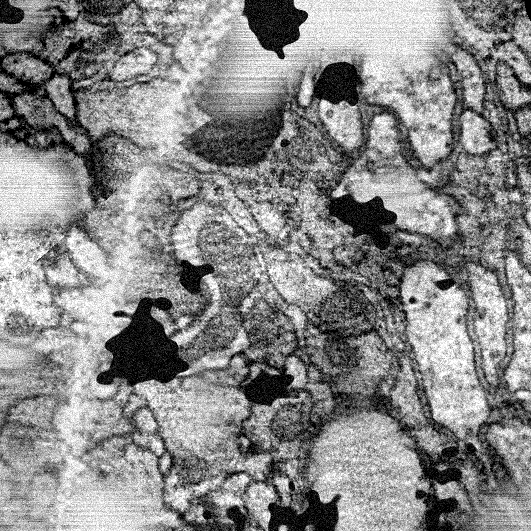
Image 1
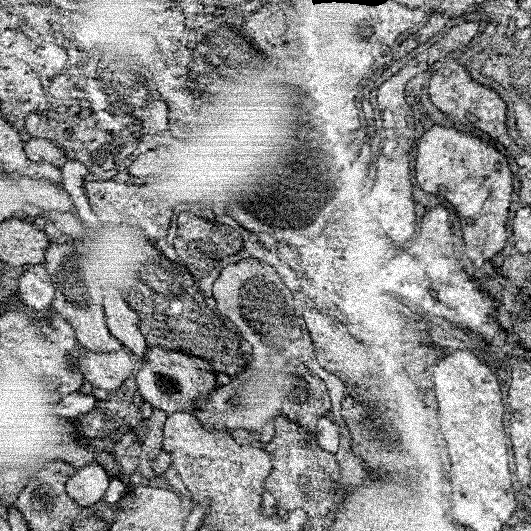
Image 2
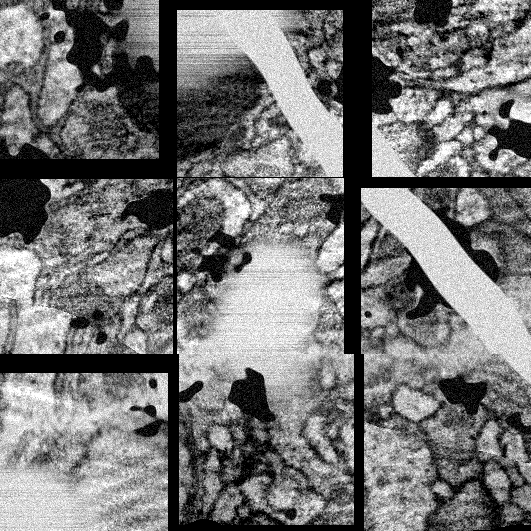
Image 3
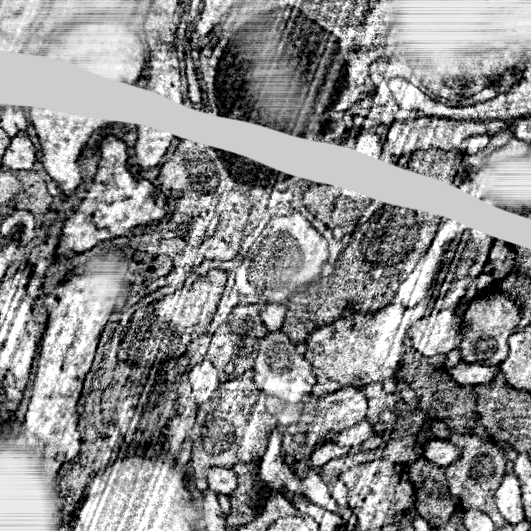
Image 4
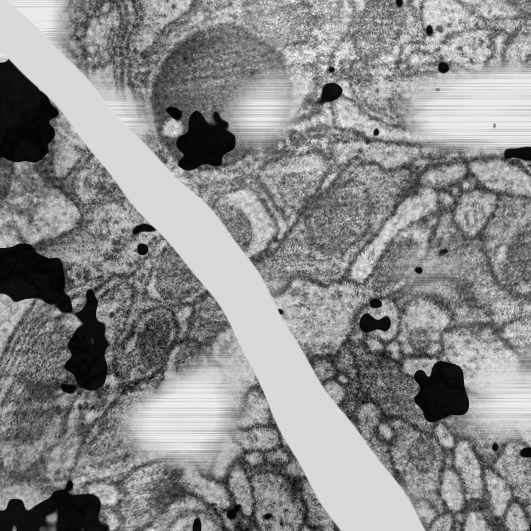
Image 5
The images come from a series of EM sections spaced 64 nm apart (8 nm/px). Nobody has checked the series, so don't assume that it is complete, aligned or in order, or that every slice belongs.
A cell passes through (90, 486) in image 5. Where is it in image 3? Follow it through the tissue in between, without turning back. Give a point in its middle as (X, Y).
(220, 438)

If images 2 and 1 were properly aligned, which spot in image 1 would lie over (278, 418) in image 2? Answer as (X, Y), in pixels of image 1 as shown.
(248, 356)

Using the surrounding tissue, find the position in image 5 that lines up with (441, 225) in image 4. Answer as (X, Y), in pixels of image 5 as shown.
(388, 214)

